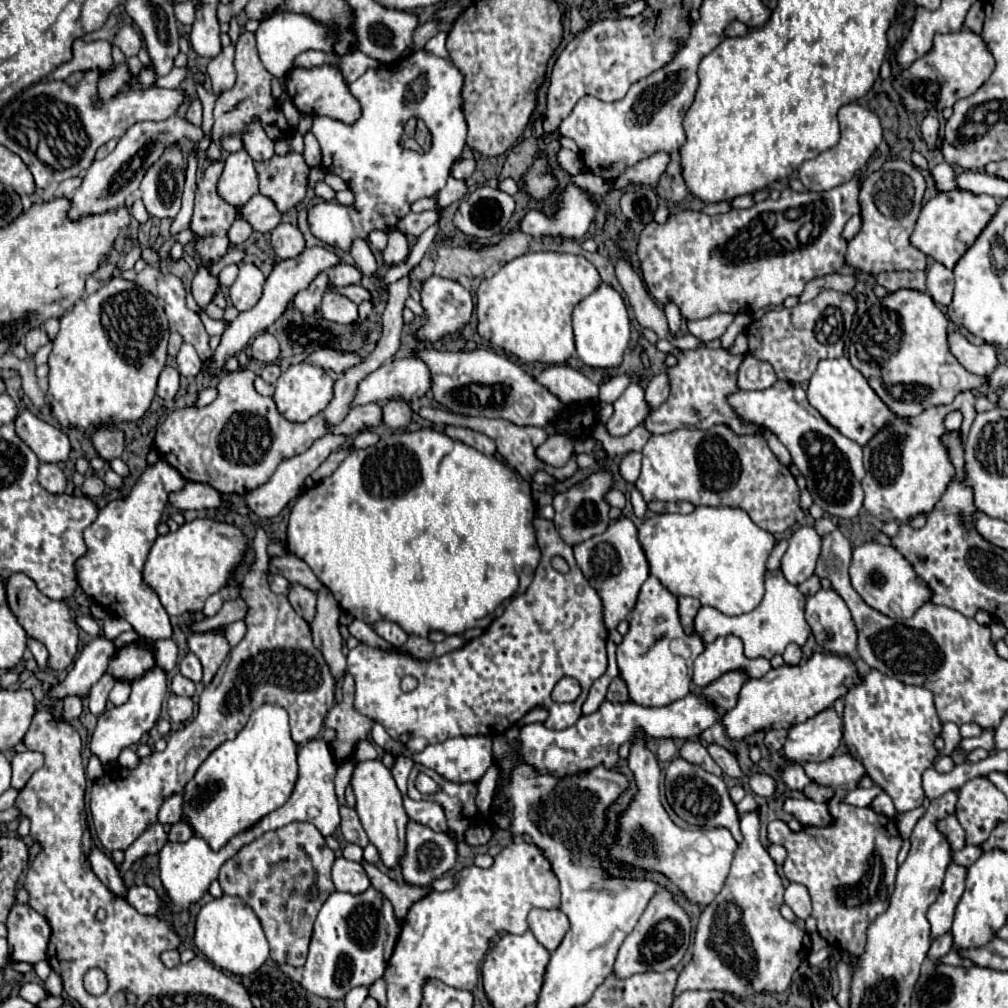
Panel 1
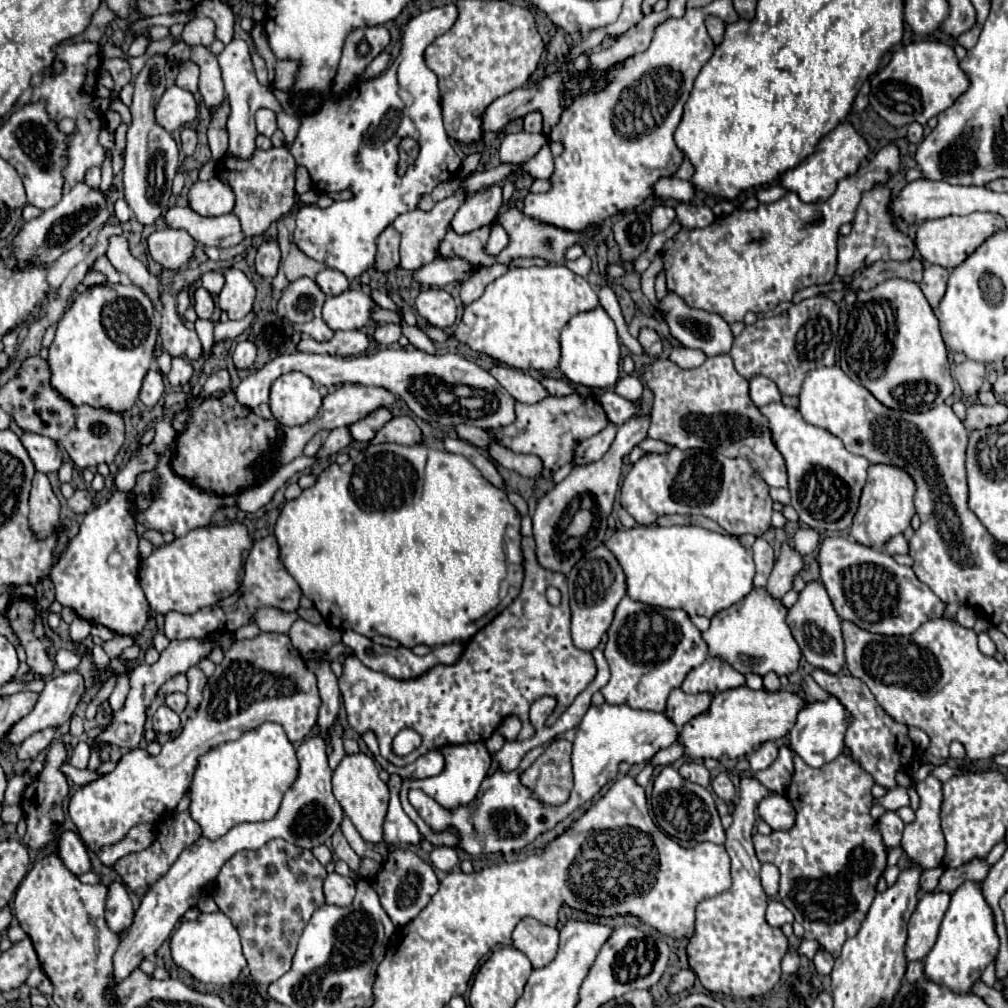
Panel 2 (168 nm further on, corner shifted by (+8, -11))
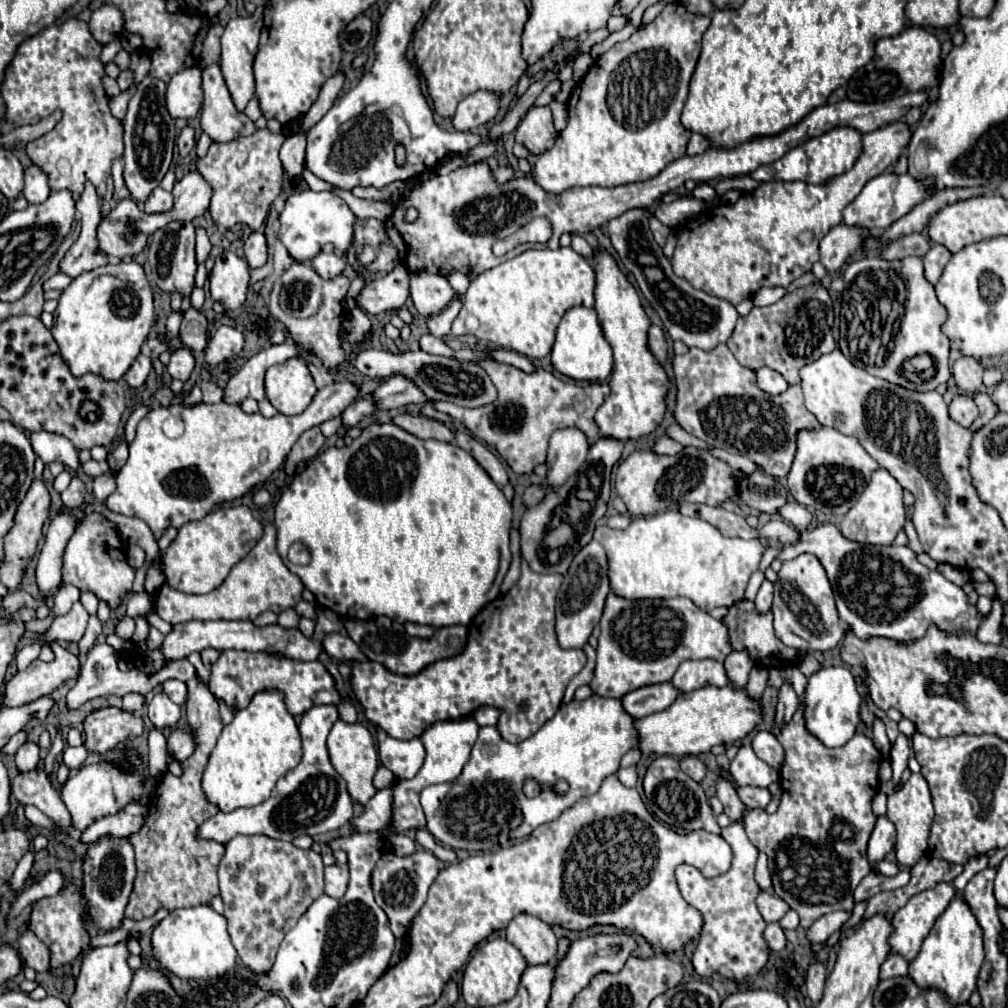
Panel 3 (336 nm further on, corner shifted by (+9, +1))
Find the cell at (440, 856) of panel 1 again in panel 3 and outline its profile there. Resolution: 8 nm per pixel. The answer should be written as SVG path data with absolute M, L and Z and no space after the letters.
M426 850L414 852L412 856L402 856L402 858L392 852L386 852L376 862L372 870L372 892L374 892L376 904L386 912L390 920L390 928L396 938L404 938L408 934L408 928L414 916L418 914L418 910L422 908L422 904L426 902L428 888L436 880L438 872L440 872L438 860Z

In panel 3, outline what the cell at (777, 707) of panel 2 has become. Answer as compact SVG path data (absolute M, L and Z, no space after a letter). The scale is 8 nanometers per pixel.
M704 686L694 692L680 694L664 712L654 712L652 716L634 720L634 728L638 732L636 748L644 756L698 756L716 744L732 744L742 740L750 730L756 728L756 724L760 724L760 704L750 700L744 690L734 686Z

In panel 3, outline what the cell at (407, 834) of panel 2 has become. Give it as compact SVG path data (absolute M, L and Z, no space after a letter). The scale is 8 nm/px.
M384 788L378 790L368 804L364 806L360 816L354 816L350 820L350 826L356 832L374 832L374 830L382 830L392 816L392 788Z

